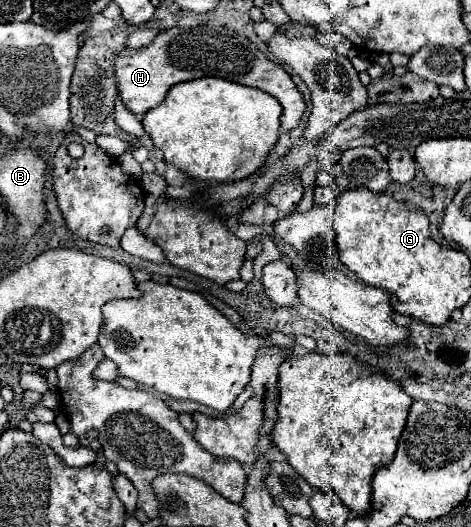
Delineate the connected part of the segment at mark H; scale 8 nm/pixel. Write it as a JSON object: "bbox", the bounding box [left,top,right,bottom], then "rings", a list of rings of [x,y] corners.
{"bbox":[114,24,306,130],"rings":[[[208,24],[196,28],[176,26],[160,32],[144,48],[124,48],[116,56],[114,76],[122,102],[130,112],[140,116],[146,114],[150,108],[156,108],[174,84],[196,80],[202,76],[218,76],[272,94],[284,108],[282,112],[284,130],[294,130],[306,110],[300,90],[296,88],[292,76],[280,64],[268,60],[246,36],[238,36],[230,28],[216,28]]]}

